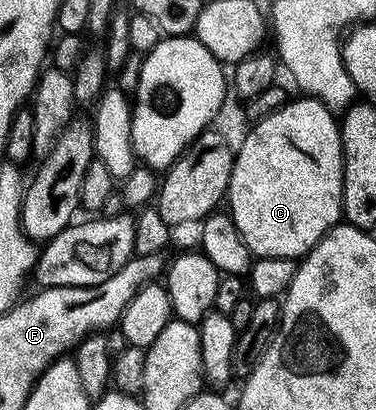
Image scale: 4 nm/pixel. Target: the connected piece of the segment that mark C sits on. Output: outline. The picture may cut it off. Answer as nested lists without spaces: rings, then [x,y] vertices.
[[[298,95],[249,126],[250,134],[237,146],[228,194],[228,212],[255,258],[302,259],[335,225],[343,220],[344,155],[342,131],[335,110],[315,97]]]

